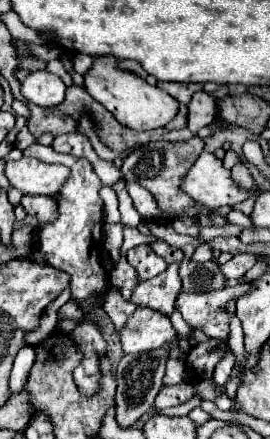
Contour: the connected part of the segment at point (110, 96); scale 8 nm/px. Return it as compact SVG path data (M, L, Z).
M94 57L94 67L84 75L84 87L92 99L96 99L104 109L108 109L120 125L136 131L148 131L164 127L178 113L178 101L166 91L148 85L144 79L130 71L120 71L112 57Z

